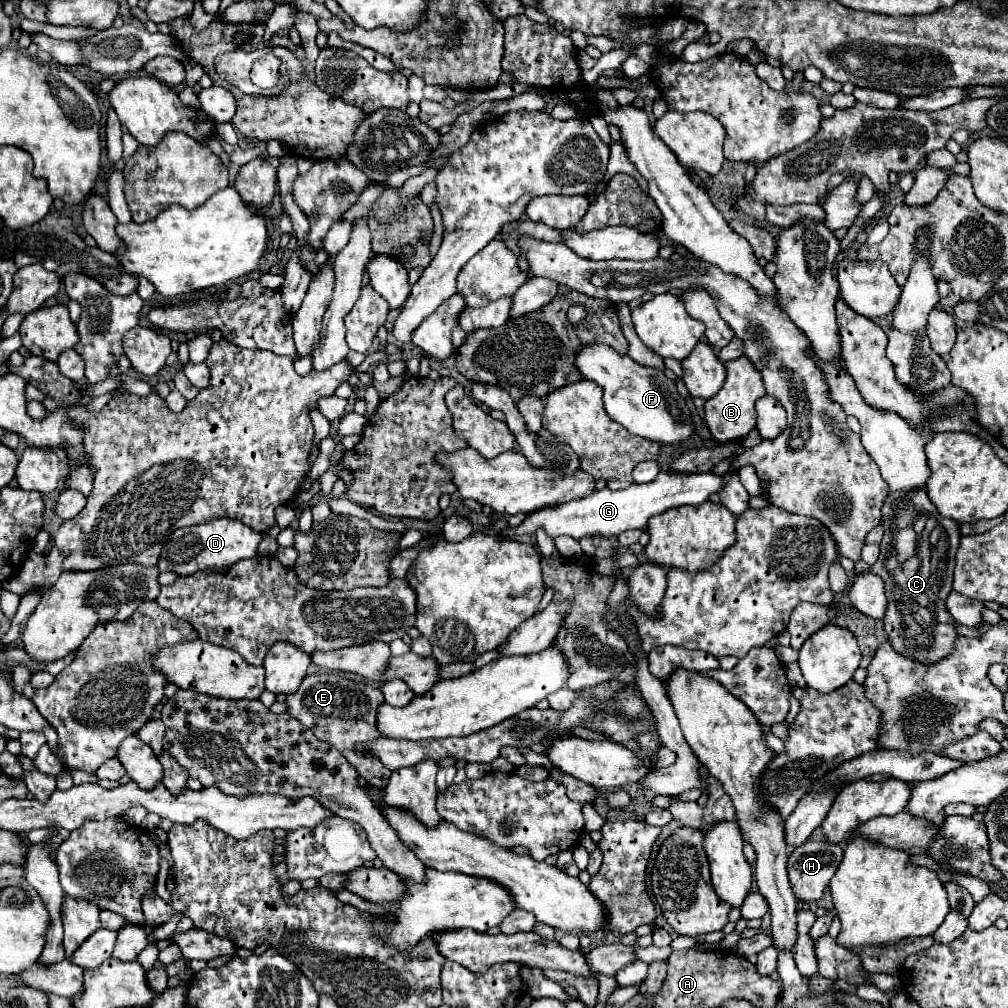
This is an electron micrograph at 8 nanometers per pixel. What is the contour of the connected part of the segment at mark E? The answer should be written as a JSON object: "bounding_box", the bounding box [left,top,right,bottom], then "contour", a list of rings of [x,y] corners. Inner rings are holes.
{"bounding_box":[287,673,389,789],"contour":[[[323,673],[323,675],[307,675],[301,683],[301,687],[287,695],[287,713],[295,717],[299,723],[303,723],[307,729],[315,733],[319,741],[325,741],[339,749],[343,757],[359,771],[359,775],[373,787],[383,789],[389,781],[389,769],[373,757],[355,753],[355,743],[359,741],[373,741],[379,737],[377,731],[377,707],[383,703],[383,695],[377,687],[367,685],[367,681],[361,681],[363,677],[353,673]]]}

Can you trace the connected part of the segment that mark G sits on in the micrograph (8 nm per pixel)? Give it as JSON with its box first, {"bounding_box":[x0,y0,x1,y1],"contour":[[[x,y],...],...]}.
{"bounding_box":[505,471,725,539],"contour":[[[661,471],[655,481],[645,485],[631,485],[623,491],[611,491],[609,487],[601,491],[593,491],[591,495],[563,503],[559,507],[545,507],[535,513],[531,513],[517,529],[507,527],[505,537],[515,535],[531,535],[539,527],[545,529],[549,537],[569,535],[573,539],[581,539],[585,535],[601,535],[601,537],[613,537],[627,529],[643,529],[647,525],[647,519],[653,515],[659,515],[671,507],[677,505],[701,505],[707,501],[711,493],[719,493],[719,489],[725,485],[725,479],[721,475],[713,473],[691,473],[691,475],[679,475],[671,471]]]}

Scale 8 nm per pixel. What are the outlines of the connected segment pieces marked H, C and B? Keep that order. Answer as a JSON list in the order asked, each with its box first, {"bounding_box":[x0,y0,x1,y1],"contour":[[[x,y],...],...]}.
[{"bounding_box":[789,841,843,903],"contour":[[[807,841],[789,855],[789,881],[805,903],[821,899],[843,857],[843,847],[829,841]]]},{"bounding_box":[869,491,961,663],"contour":[[[901,491],[901,493],[889,493],[887,497],[883,505],[883,527],[885,527],[885,535],[881,541],[881,555],[869,571],[877,573],[885,581],[887,613],[883,617],[883,623],[887,637],[891,637],[895,651],[923,663],[935,663],[953,651],[953,643],[957,639],[957,633],[953,629],[955,619],[951,619],[951,615],[947,613],[945,599],[951,593],[951,583],[953,583],[955,551],[961,539],[959,525],[953,519],[943,517],[925,491],[921,493]]]},{"bounding_box":[703,357,765,445],"contour":[[[743,357],[725,363],[727,367],[727,379],[721,391],[705,401],[703,407],[703,419],[707,429],[711,431],[713,439],[721,445],[731,441],[741,441],[749,435],[751,429],[755,429],[755,401],[765,395],[765,385],[761,381],[759,371]]]}]

